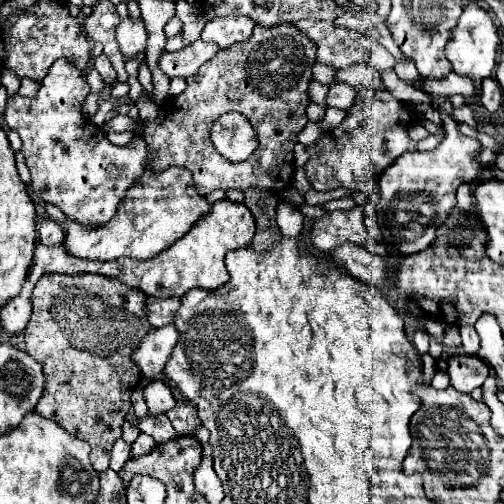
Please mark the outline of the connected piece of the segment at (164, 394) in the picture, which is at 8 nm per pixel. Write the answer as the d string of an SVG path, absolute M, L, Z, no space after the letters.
M154 380L144 388L144 396L146 396L146 404L152 416L158 414L166 414L168 410L172 410L176 406L176 400L170 392L170 388L162 382L162 380Z

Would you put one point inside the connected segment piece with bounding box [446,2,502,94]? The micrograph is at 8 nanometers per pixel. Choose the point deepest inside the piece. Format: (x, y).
(472, 49)

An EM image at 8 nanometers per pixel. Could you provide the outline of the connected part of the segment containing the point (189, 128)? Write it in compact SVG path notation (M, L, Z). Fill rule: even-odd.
M278 24L272 28L254 26L248 40L220 50L208 64L198 68L196 76L186 80L186 90L182 94L168 96L158 106L160 112L154 120L144 120L142 138L156 156L148 168L164 170L172 164L188 168L202 196L216 188L246 190L250 186L282 192L292 184L292 150L298 142L298 132L308 122L308 84L314 64L316 46L298 28L292 28L292 24ZM230 110L250 120L260 142L254 154L240 164L232 164L224 156L218 156L210 140L212 122Z

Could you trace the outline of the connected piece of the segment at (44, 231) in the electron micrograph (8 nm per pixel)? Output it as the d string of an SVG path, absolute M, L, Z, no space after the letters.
M44 220L38 230L38 242L46 246L56 246L56 244L62 244L62 240L64 240L62 226L56 224L54 220Z

